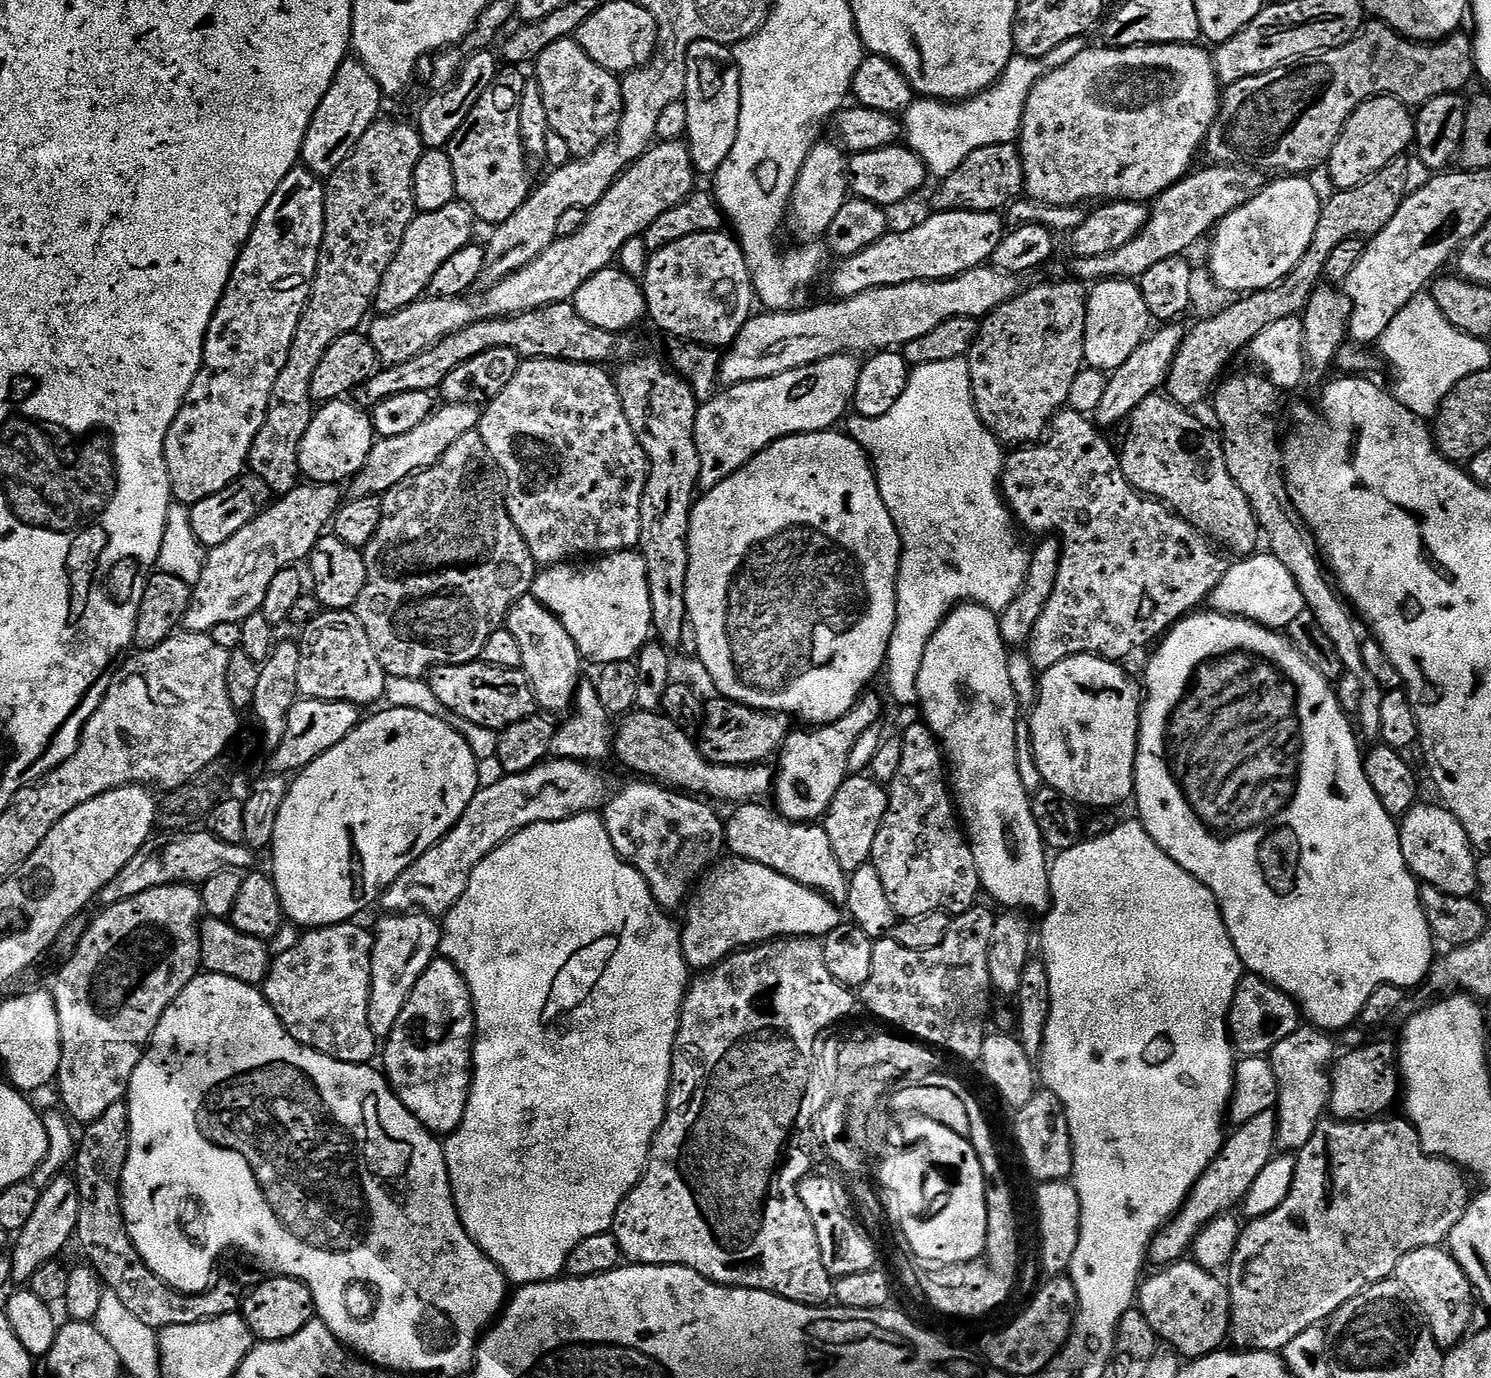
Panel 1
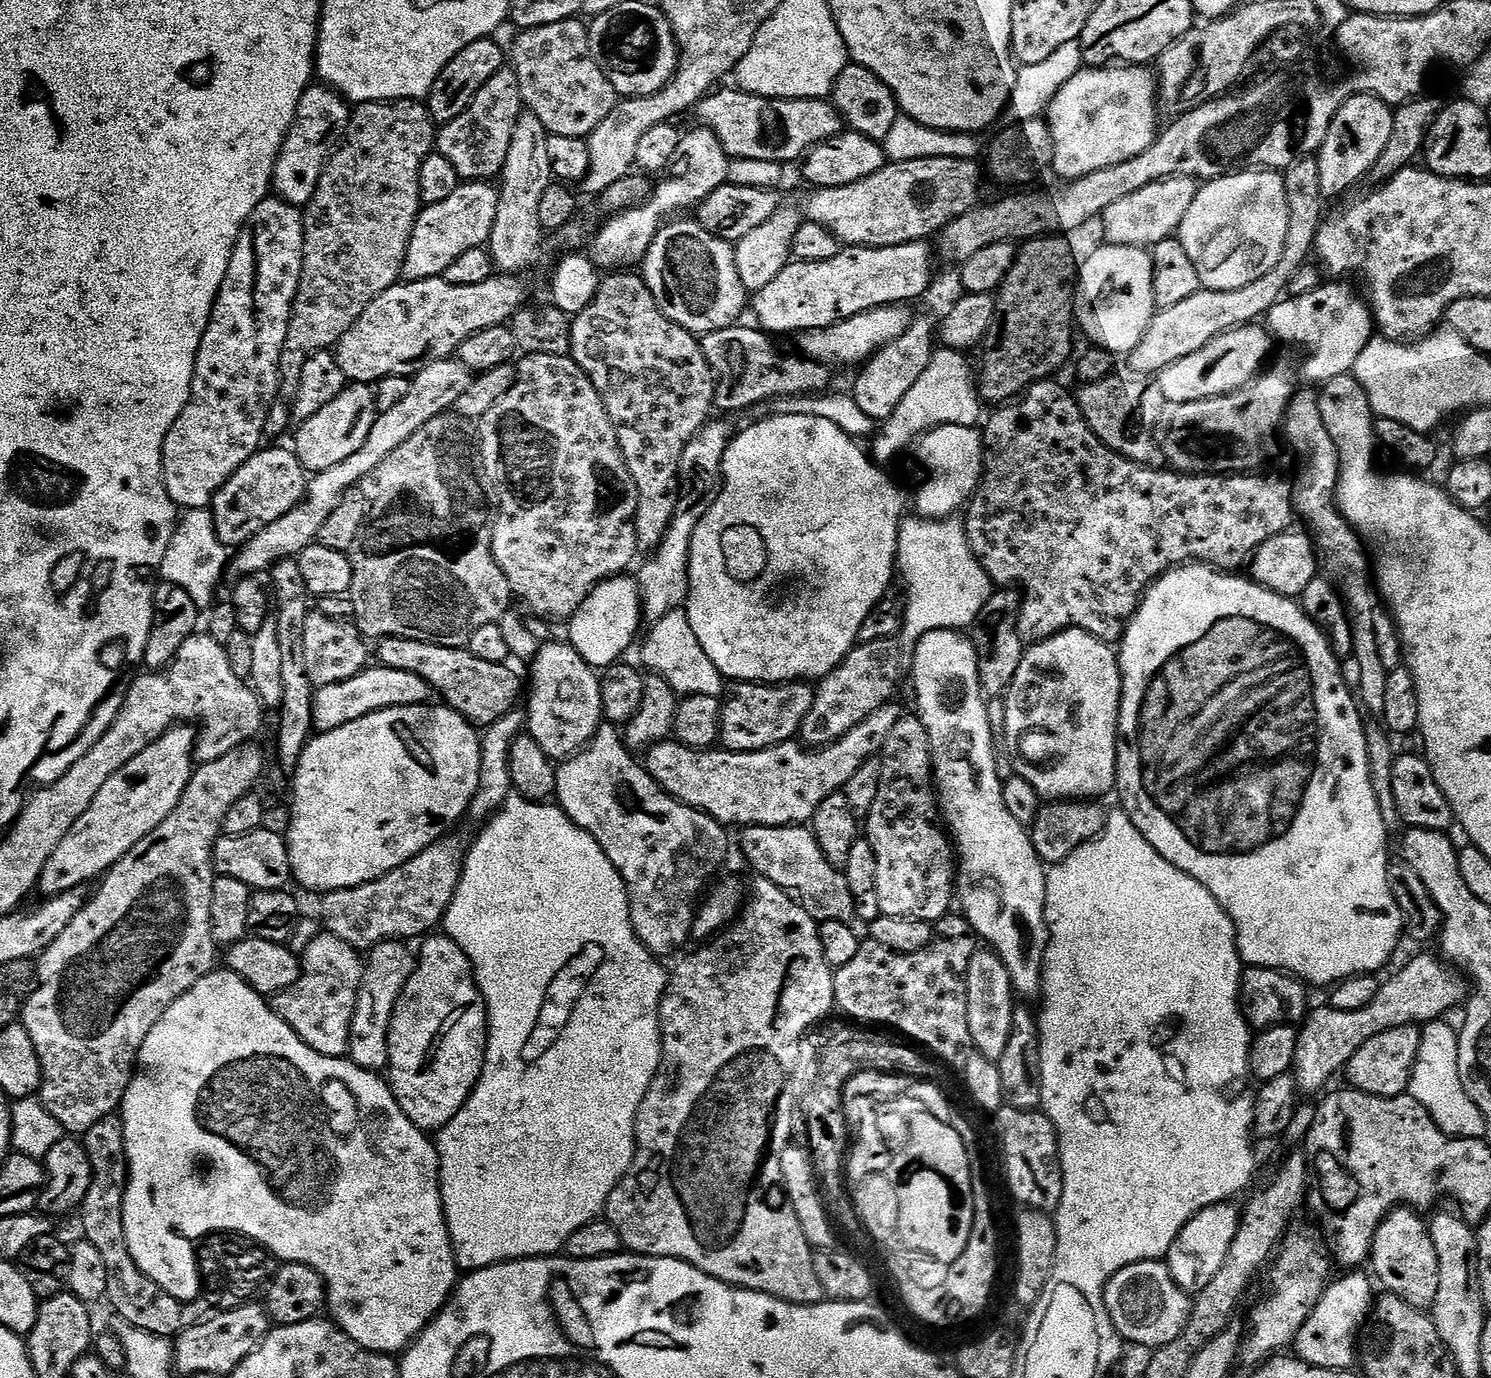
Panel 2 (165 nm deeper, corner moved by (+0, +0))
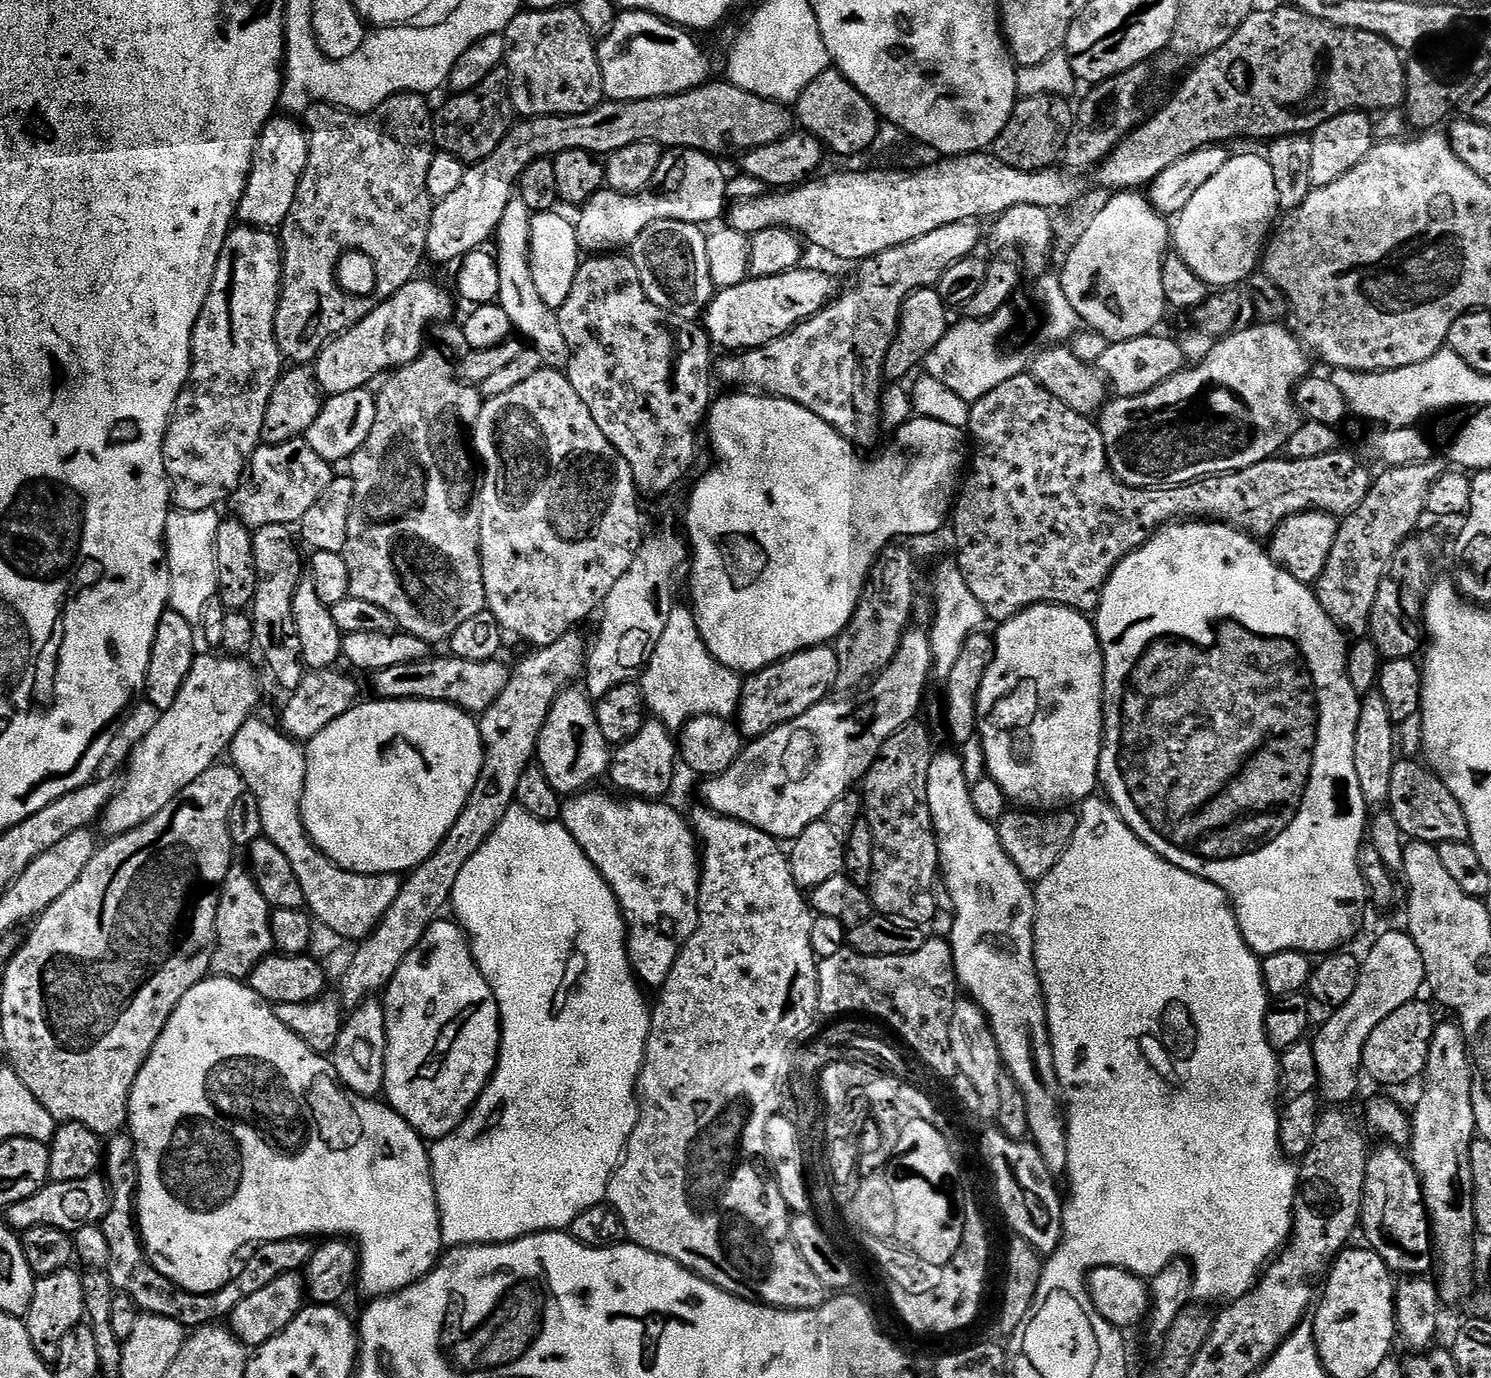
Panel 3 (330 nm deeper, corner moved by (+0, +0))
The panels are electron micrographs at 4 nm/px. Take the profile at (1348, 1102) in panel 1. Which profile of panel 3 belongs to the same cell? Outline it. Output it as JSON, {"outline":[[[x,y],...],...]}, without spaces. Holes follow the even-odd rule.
{"outline":[[[1417,998],[1406,1006],[1398,1006],[1398,1010],[1394,1010],[1390,1018],[1378,1022],[1374,1034],[1366,1038],[1362,1068],[1367,1079],[1369,1076],[1380,1084],[1408,1084],[1411,1080],[1419,1081],[1423,1077],[1430,1054],[1430,1042],[1438,1023],[1438,1017],[1432,1013],[1433,1005],[1425,1000]]]}

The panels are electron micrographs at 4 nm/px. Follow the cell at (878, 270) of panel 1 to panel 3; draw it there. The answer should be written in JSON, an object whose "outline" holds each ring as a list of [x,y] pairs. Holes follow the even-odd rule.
{"outline":[[[799,266],[774,277],[747,278],[740,285],[719,289],[702,316],[702,328],[709,341],[717,349],[725,348],[723,351],[728,354],[764,350],[803,320],[821,312],[837,299],[836,280],[824,272],[806,267]]]}

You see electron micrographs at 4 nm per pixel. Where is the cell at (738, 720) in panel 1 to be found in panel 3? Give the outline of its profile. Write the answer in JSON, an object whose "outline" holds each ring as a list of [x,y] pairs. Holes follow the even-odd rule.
{"outline":[[[821,646],[818,648],[805,648],[803,652],[795,652],[786,660],[780,660],[772,664],[769,668],[764,668],[760,672],[753,672],[742,684],[740,694],[740,704],[737,708],[736,724],[741,735],[745,739],[753,740],[759,736],[764,736],[770,730],[784,725],[788,721],[797,720],[802,714],[818,705],[821,701],[829,697],[831,688],[837,687],[838,678],[838,654],[835,647]]]}

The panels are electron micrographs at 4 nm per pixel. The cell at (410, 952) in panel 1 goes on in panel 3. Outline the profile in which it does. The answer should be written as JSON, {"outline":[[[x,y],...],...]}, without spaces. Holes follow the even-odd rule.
{"outline":[[[379,999],[368,1000],[347,1013],[338,1034],[338,1042],[330,1053],[330,1059],[339,1083],[348,1091],[369,1098],[381,1095],[386,1062],[386,1020],[384,1006]]]}

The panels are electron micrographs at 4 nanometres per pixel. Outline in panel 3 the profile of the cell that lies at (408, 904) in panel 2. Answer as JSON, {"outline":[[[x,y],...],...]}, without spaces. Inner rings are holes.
{"outline":[[[261,718],[248,720],[242,726],[242,730],[238,730],[238,734],[232,739],[231,756],[231,767],[244,779],[245,789],[258,797],[258,810],[262,810],[263,839],[274,842],[274,846],[278,846],[278,850],[286,854],[286,859],[290,861],[290,867],[294,869],[294,875],[298,877],[298,883],[302,886],[307,911],[314,917],[315,923],[330,926],[330,930],[334,930],[334,934],[338,934],[344,942],[367,940],[374,929],[380,925],[380,920],[386,914],[386,910],[394,906],[394,898],[398,898],[400,893],[401,877],[394,872],[373,876],[358,876],[355,872],[345,872],[344,869],[333,864],[312,843],[312,839],[308,837],[308,831],[304,829],[304,819],[300,813],[306,786],[308,757],[305,749],[279,727],[267,725]]]}

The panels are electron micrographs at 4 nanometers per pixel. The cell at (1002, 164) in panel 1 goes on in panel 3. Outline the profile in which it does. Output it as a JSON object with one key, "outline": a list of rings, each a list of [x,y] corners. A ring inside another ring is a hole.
{"outline":[[[1038,96],[1038,97],[1026,97],[1020,98],[1016,101],[1016,108],[1010,114],[1010,118],[1006,122],[1006,126],[998,134],[994,145],[994,155],[1000,159],[1006,166],[1014,166],[1014,170],[1026,170],[1027,172],[1040,172],[1043,168],[1053,167],[1061,159],[1064,147],[1068,141],[1068,135],[1072,132],[1072,126],[1076,123],[1076,113],[1073,105],[1068,105],[1069,101],[1063,96]]]}

